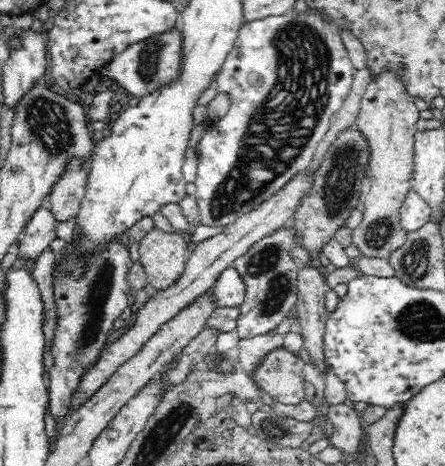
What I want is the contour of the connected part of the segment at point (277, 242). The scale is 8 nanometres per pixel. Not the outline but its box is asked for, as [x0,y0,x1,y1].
[232,222,304,340]

